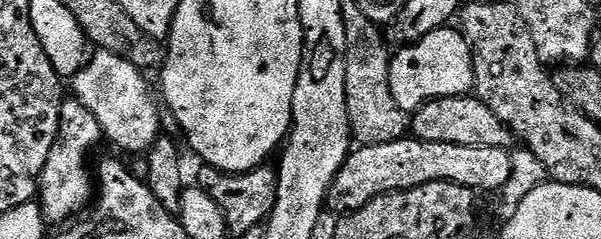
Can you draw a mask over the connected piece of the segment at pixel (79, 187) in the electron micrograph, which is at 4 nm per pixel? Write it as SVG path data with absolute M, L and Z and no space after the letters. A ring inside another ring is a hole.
M79 100L62 102L59 136L51 148L51 156L47 156L47 164L39 183L39 205L46 223L68 223L90 205L95 194L95 182L91 177L91 170L85 167L85 161L100 142L103 142L103 133L97 117ZM81 209L83 210L80 212Z

